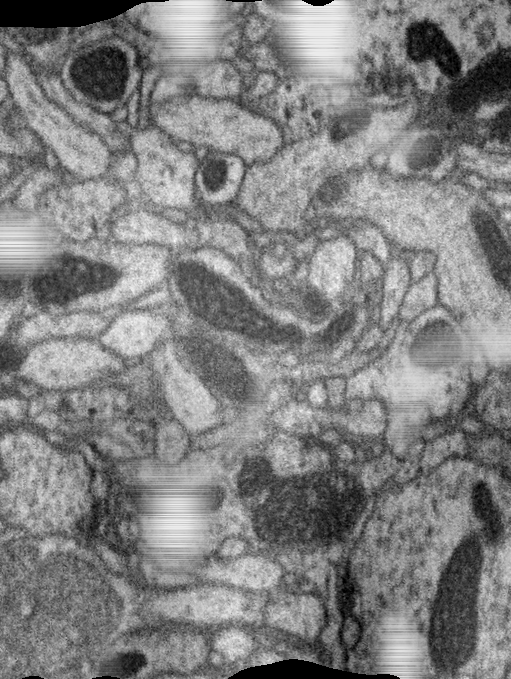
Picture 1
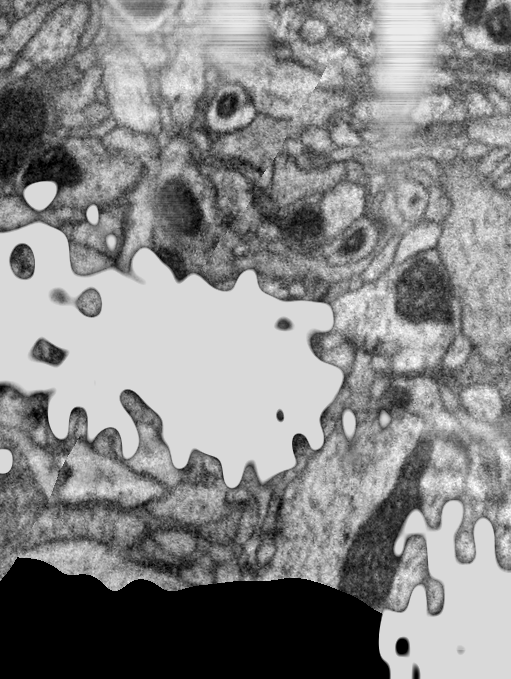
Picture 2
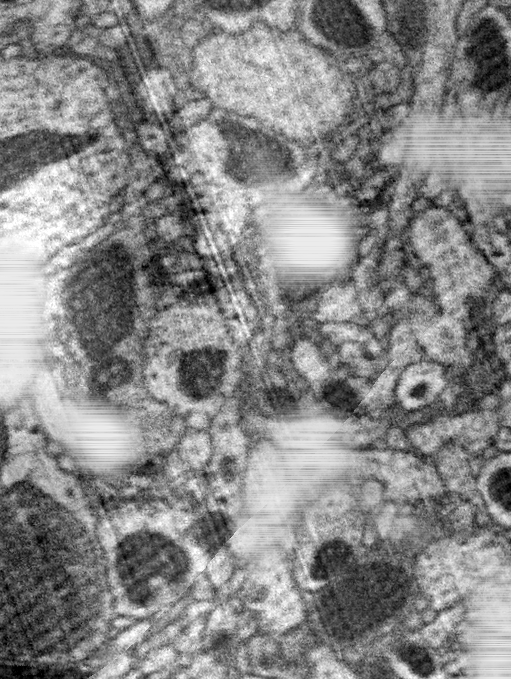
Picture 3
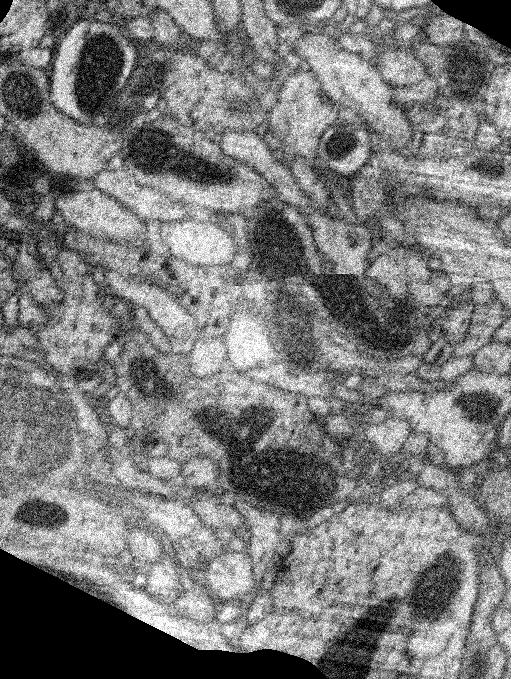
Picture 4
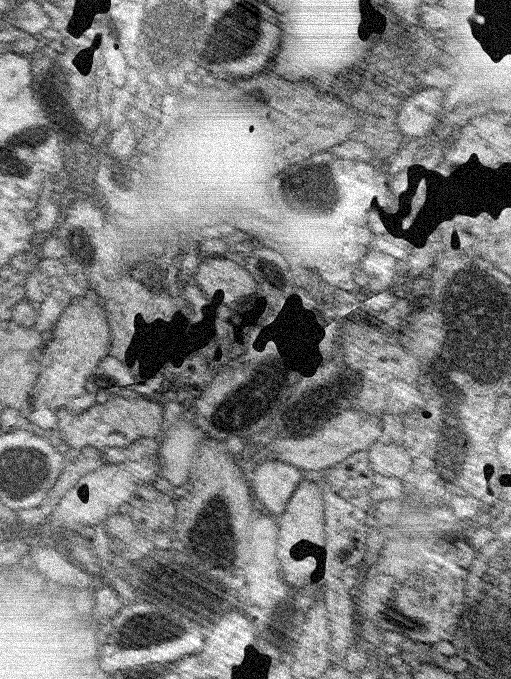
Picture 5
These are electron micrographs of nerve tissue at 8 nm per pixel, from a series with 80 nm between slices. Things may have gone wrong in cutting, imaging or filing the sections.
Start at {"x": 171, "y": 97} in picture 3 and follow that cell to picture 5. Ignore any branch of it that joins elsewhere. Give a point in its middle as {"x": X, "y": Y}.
{"x": 417, "y": 117}

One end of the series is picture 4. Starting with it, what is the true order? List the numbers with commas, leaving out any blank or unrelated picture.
4, 1, 5, 2, 3

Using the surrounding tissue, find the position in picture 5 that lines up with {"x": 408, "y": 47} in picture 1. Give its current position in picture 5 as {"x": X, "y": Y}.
{"x": 11, "y": 174}

